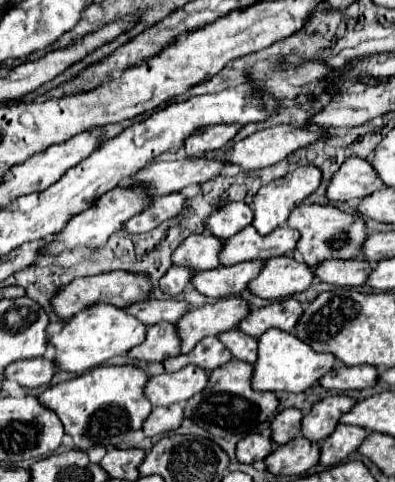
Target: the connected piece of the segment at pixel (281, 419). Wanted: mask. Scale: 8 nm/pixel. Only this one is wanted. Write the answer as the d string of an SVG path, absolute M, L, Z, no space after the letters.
M287 408L287 410L279 412L271 422L271 442L275 446L281 446L281 444L293 440L295 436L299 436L301 418L303 418L303 414L297 408Z

